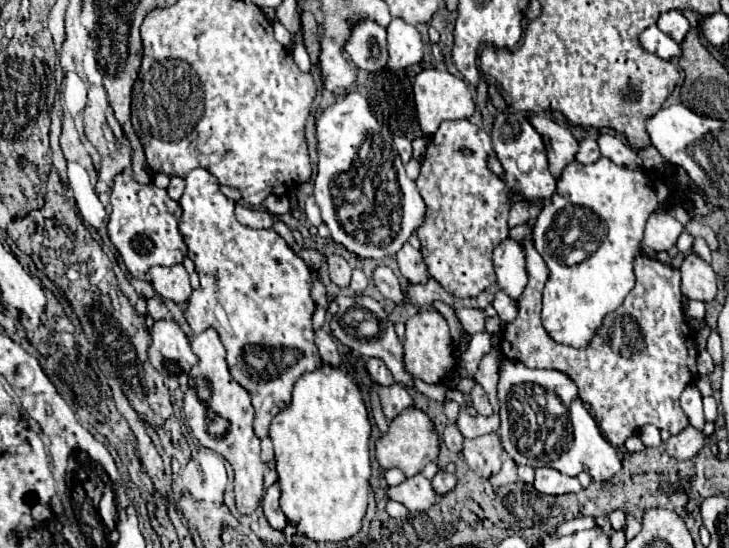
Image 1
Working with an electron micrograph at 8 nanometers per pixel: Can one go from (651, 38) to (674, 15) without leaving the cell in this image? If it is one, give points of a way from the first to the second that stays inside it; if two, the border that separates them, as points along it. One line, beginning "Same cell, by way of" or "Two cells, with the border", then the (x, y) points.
Two cells, with the border (656, 25), (665, 34), (671, 36), (671, 38), (673, 38), (675, 42), (678, 42), (681, 45)

